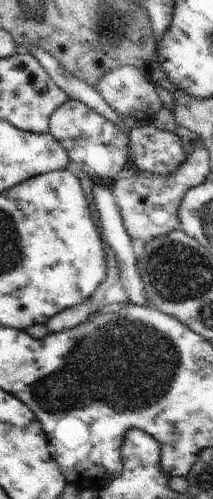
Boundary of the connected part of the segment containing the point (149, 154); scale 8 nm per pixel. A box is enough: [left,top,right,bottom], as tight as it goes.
[129,124,189,175]

